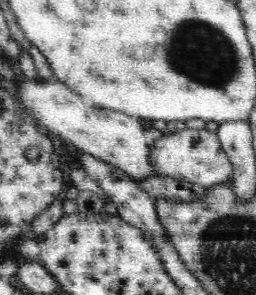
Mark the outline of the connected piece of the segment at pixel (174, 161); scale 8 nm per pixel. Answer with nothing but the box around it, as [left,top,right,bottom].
[149,127,233,187]

